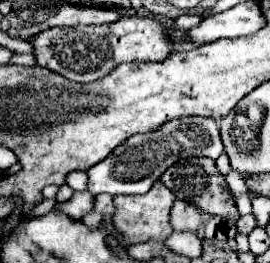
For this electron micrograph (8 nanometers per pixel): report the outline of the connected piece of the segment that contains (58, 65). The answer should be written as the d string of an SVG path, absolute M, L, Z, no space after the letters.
M122 17L116 23L90 27L52 27L30 37L28 41L34 47L34 57L40 67L76 83L92 83L108 75L120 63L162 61L172 53L174 45L168 29L154 17Z

